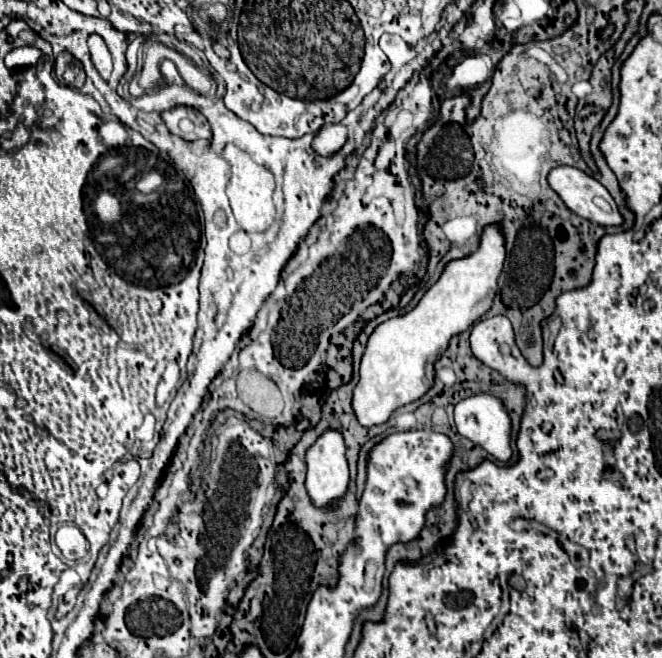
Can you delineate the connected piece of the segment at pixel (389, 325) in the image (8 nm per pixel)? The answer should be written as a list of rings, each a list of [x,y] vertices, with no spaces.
[[[499,222],[487,224],[477,250],[465,258],[451,260],[411,312],[395,316],[373,330],[361,358],[359,382],[353,390],[353,410],[361,426],[383,424],[395,408],[421,398],[433,386],[433,364],[447,348],[449,338],[465,332],[491,308],[503,262],[503,226]]]

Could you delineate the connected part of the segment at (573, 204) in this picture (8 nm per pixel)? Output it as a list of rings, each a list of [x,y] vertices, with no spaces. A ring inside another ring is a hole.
[[[573,166],[553,168],[549,172],[549,186],[559,194],[559,198],[565,202],[569,210],[591,222],[597,222],[601,226],[619,226],[623,222],[617,204],[607,192],[607,188],[579,168]],[[599,198],[603,198],[611,210],[601,208],[597,204]]]

